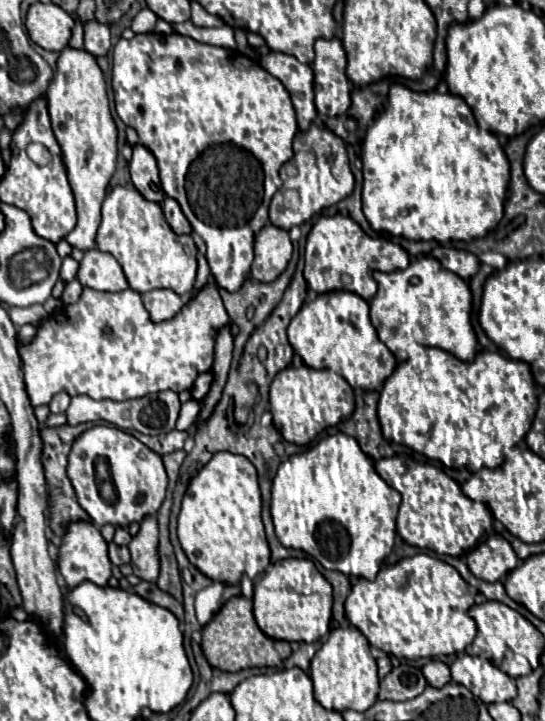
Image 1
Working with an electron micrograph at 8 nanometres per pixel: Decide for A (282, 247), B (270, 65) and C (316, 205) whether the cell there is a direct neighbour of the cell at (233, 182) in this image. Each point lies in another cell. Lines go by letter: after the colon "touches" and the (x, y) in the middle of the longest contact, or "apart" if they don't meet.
A: touches (253, 249)
B: touches (285, 89)
C: touches (280, 177)

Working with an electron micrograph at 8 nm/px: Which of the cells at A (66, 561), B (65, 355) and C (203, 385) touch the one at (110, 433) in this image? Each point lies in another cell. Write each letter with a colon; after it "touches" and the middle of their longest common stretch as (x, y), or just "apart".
A: touches (94, 524)
B: apart
C: apart

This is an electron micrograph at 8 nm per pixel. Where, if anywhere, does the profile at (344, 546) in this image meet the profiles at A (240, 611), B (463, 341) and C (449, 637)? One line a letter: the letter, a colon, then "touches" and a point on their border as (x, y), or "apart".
A: apart
B: apart
C: touches (370, 579)

